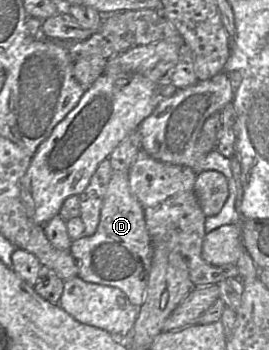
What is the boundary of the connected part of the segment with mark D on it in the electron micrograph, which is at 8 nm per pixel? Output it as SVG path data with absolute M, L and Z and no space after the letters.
M112 170L96 232L73 240L69 252L77 263L79 278L120 289L135 306L143 303L152 263L152 242L143 208L130 191L128 172Z

